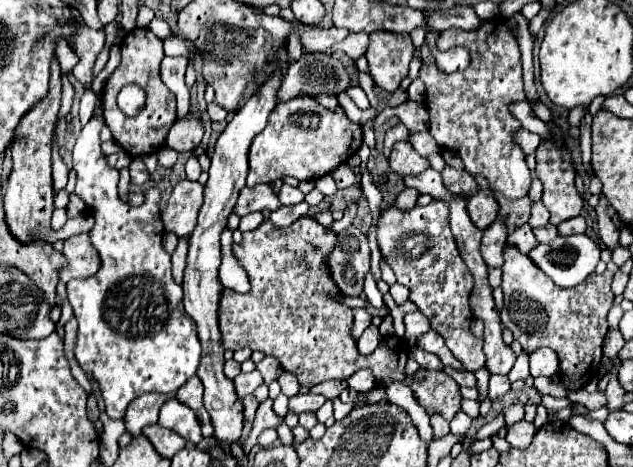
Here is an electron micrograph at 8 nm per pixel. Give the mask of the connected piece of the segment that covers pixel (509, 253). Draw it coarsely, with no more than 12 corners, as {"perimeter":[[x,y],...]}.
{"perimeter":[[504,250],[500,322],[522,350],[548,346],[560,380],[600,368],[612,274],[556,286]]}

